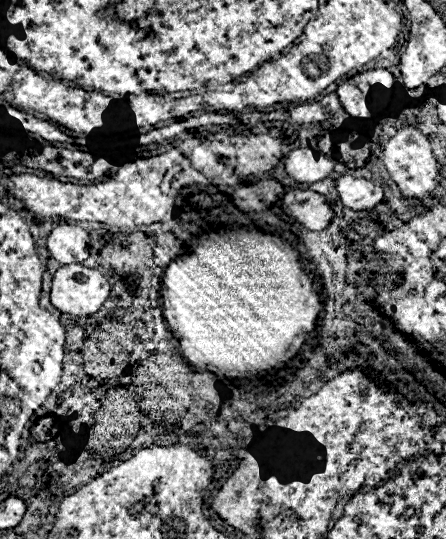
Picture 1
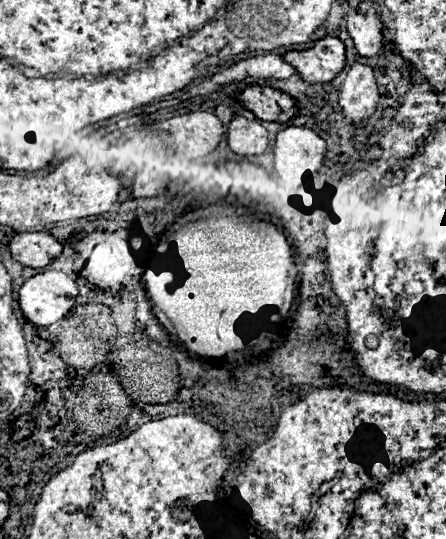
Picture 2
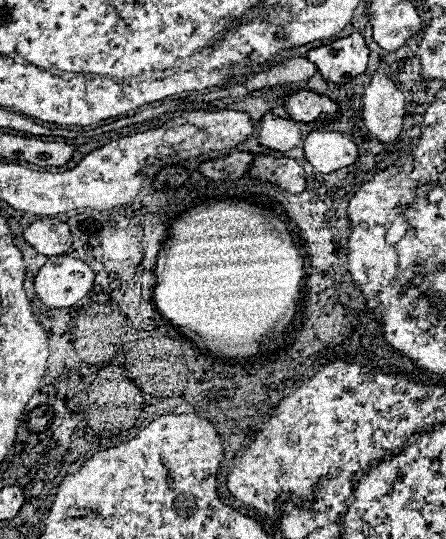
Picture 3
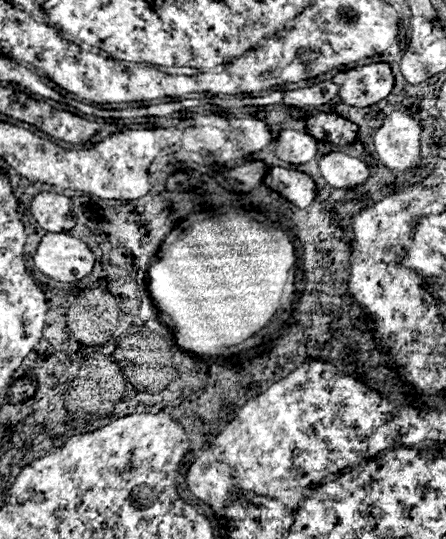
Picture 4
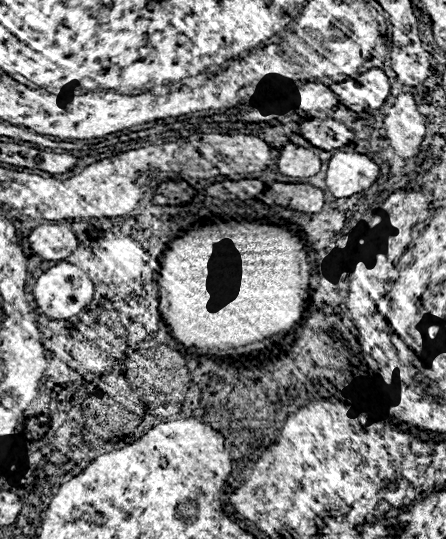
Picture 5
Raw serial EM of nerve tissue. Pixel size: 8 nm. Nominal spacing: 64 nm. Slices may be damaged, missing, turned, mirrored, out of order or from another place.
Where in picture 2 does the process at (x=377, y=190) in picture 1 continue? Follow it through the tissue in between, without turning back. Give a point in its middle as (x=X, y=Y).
(x=299, y=152)

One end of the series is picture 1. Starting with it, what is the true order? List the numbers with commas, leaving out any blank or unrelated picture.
1, 4, 3, 5, 2

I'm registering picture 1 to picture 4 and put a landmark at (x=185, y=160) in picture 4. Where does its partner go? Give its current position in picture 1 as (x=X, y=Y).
(x=193, y=178)

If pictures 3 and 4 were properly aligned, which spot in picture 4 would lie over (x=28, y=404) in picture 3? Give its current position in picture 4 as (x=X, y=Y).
(x=10, y=372)

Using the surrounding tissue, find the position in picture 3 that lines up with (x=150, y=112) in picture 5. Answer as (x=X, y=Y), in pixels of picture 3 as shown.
(x=135, y=98)

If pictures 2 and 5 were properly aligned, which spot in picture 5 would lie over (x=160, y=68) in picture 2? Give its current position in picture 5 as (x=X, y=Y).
(x=205, y=79)

